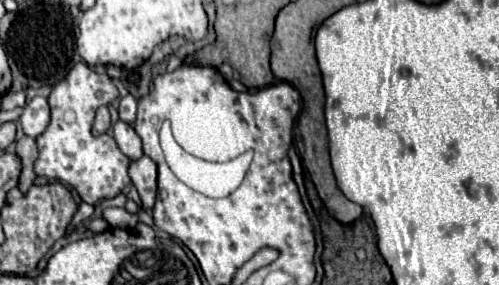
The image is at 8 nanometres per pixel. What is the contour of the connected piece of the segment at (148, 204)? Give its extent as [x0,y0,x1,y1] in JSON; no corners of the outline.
[130,156,156,210]

